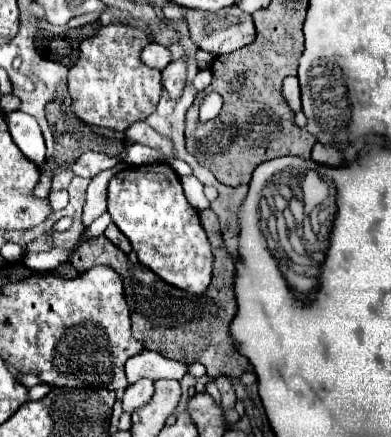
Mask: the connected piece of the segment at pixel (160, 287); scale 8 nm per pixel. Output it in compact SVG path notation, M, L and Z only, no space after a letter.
M208 208L200 212L200 222L202 228L208 234L212 254L214 254L214 270L212 270L212 282L206 292L194 296L188 292L182 292L164 280L154 282L154 272L148 270L142 264L132 264L128 256L116 248L104 234L98 238L82 238L78 240L70 262L78 272L86 272L92 266L108 266L114 272L120 274L124 282L124 296L130 306L132 314L132 336L144 344L146 350L154 350L170 360L178 360L184 364L194 364L200 362L206 366L210 378L218 376L228 376L228 378L238 378L244 372L252 372L252 364L236 352L232 336L228 332L228 326L236 314L236 298L234 298L234 260L228 256L218 218L216 214Z

